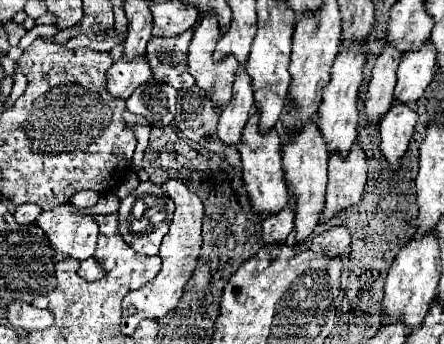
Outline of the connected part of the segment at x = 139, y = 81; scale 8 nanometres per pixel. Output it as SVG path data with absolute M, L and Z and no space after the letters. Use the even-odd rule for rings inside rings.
M144 56L132 62L118 60L106 72L106 88L110 90L110 94L114 94L114 98L126 100L130 98L134 88L146 84L150 78L152 78L152 70Z

